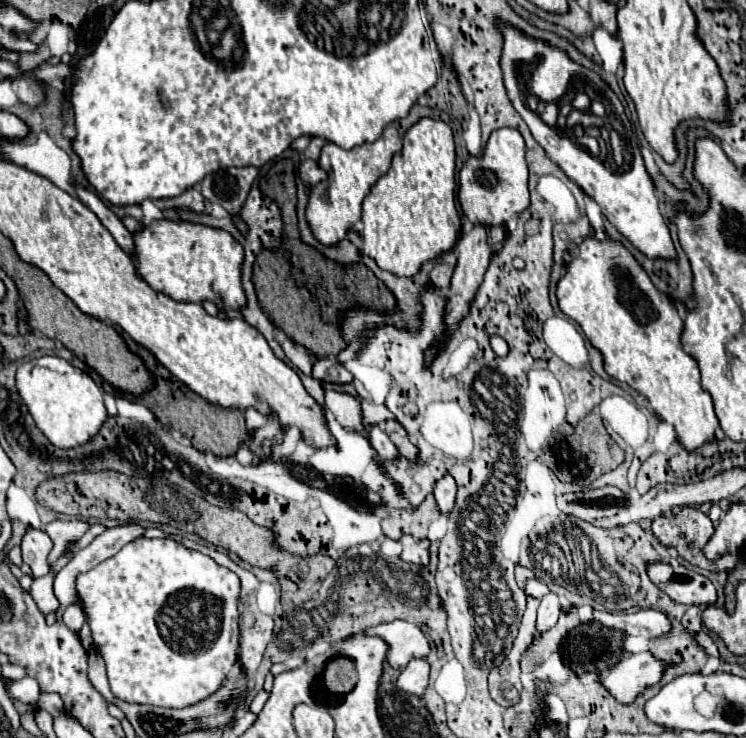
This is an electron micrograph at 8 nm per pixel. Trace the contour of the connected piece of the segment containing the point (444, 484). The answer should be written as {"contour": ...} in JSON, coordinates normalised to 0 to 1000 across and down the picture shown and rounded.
{"contour":[[[603,644],[584,654],[582,676],[584,676],[584,684],[587,684],[590,695],[601,701],[606,695],[606,690],[609,690],[609,682],[611,682],[611,654],[609,654],[609,649]]]}

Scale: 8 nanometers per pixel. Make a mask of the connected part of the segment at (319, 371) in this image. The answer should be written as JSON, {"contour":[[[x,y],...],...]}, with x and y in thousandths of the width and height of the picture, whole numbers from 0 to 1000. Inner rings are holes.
{"contour":[[[429,484],[421,489],[418,508],[440,519],[469,519],[472,516],[472,508],[453,489],[440,486],[440,484]]]}

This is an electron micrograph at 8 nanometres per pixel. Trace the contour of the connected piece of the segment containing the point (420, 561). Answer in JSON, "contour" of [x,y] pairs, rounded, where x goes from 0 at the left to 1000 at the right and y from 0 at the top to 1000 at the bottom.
{"contour":[[[542,725],[539,730],[536,730],[536,736],[539,736],[539,741],[542,741],[542,747],[539,747],[539,760],[544,760],[544,763],[555,763],[555,766],[566,766],[566,768],[571,768],[574,763],[576,763],[576,749],[568,744],[568,741],[563,741],[550,725]]]}

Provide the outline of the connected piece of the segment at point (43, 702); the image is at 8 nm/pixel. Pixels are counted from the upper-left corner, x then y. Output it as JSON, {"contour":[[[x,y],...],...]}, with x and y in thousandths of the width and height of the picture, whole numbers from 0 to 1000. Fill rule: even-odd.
{"contour":[[[56,939],[56,942],[54,942],[54,950],[51,950],[51,958],[62,961],[62,963],[64,963],[67,969],[72,969],[72,972],[78,972],[78,969],[86,963],[83,947],[80,947],[78,942],[72,942],[72,939]]]}

